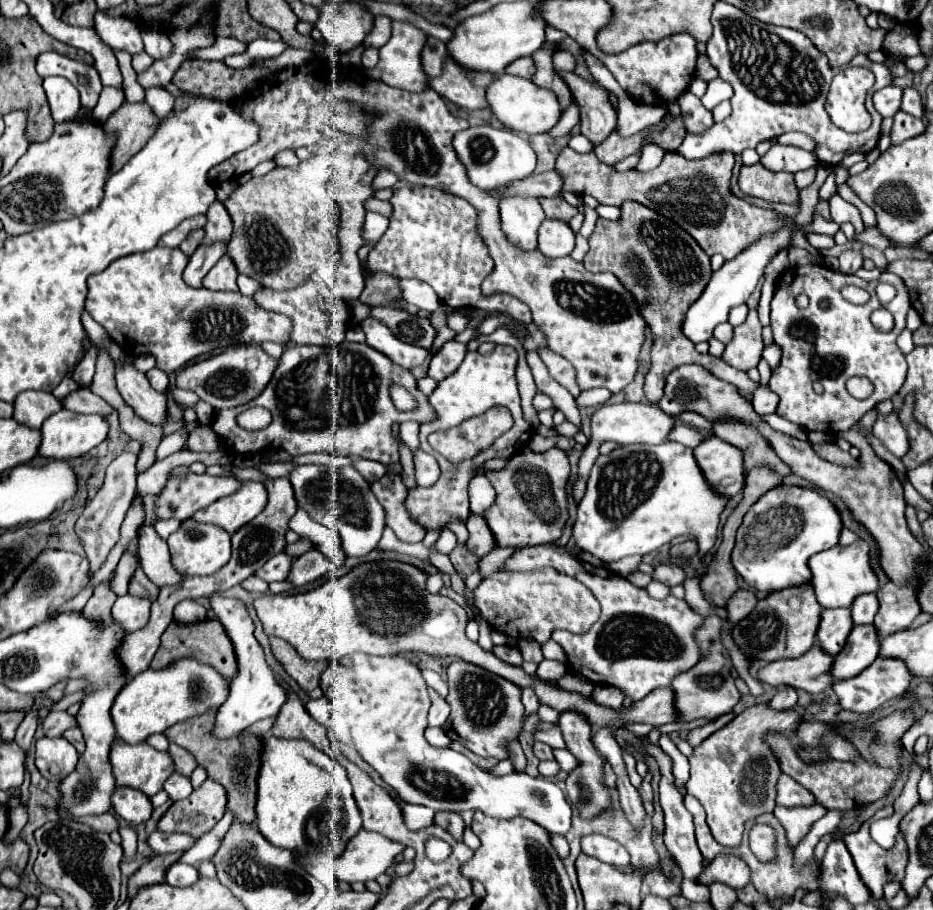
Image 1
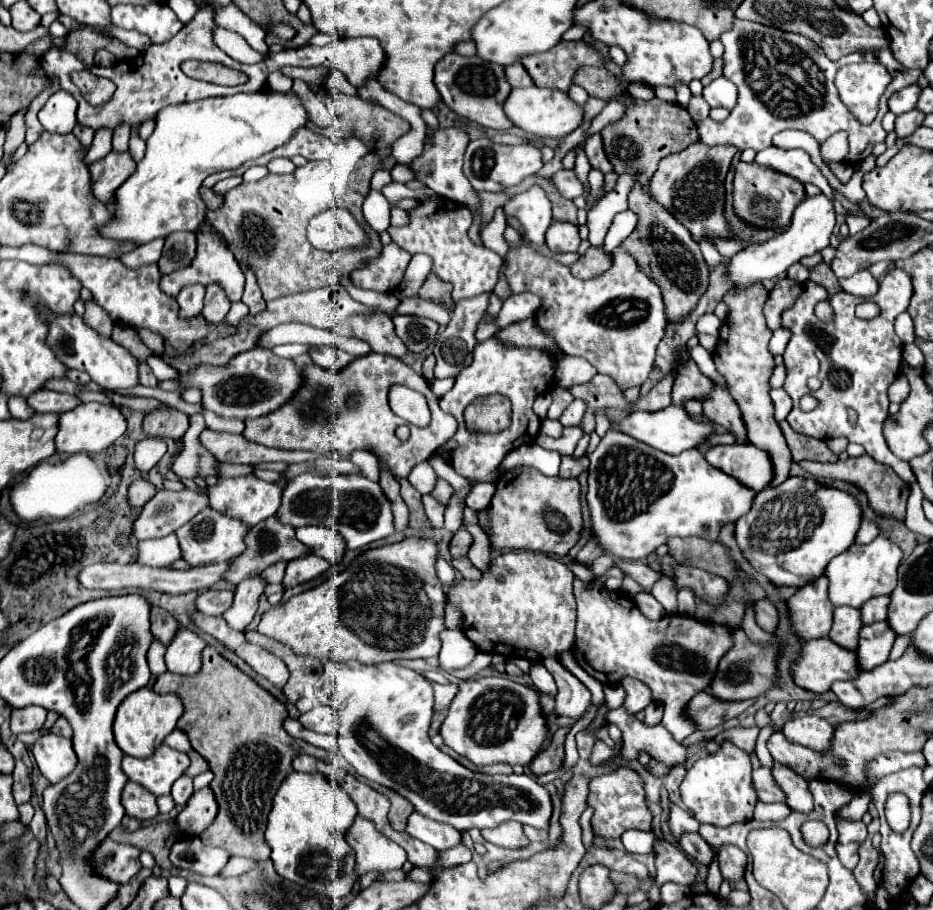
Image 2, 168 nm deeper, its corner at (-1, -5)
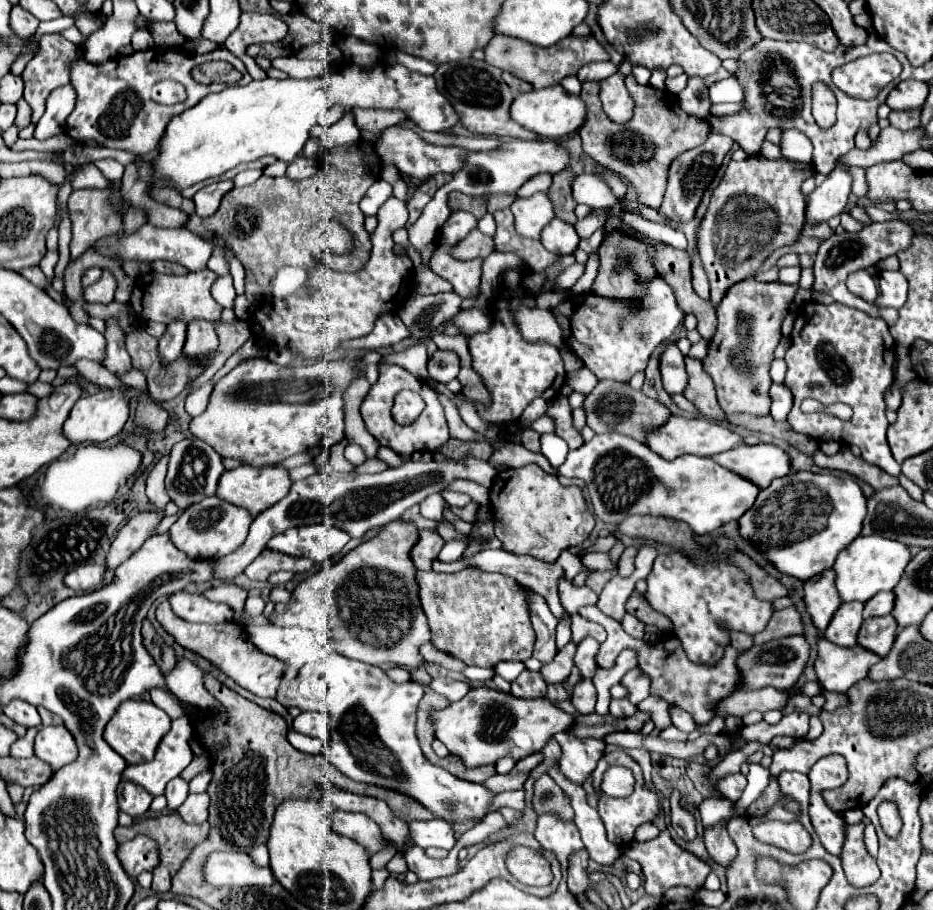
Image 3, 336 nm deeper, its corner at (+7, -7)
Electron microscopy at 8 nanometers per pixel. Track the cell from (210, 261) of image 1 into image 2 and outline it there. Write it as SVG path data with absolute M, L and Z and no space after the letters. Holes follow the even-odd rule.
M185 286L177 294L177 302L181 306L181 316L191 318L193 314L199 314L203 310L203 298L205 298L205 286Z

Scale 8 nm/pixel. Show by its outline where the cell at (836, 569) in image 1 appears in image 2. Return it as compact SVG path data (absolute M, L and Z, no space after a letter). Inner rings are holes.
M877 536L869 544L853 544L849 550L835 556L825 568L829 578L829 602L833 606L853 606L859 608L865 600L881 594L891 594L897 584L897 566L901 560L901 550L883 536Z

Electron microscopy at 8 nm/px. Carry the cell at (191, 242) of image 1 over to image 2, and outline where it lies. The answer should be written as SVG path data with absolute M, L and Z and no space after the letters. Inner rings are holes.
M179 232L167 236L163 256L159 258L159 268L163 270L163 274L189 266L195 256L195 244L197 240L193 232Z

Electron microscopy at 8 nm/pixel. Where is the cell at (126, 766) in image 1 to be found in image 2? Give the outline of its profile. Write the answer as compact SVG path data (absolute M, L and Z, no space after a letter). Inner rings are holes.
M159 746L149 758L123 756L121 768L129 780L147 788L153 796L169 794L171 784L185 772L189 758L169 746Z

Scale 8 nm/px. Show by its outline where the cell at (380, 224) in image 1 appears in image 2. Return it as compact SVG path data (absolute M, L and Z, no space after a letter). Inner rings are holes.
M371 190L363 202L363 216L375 232L385 232L389 228L389 210L387 198L375 190Z

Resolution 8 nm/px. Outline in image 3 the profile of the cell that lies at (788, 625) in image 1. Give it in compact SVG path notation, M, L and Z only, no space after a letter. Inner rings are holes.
M825 570L817 578L805 582L805 602L815 626L823 632L835 610L841 606L841 596L835 588L833 570Z

